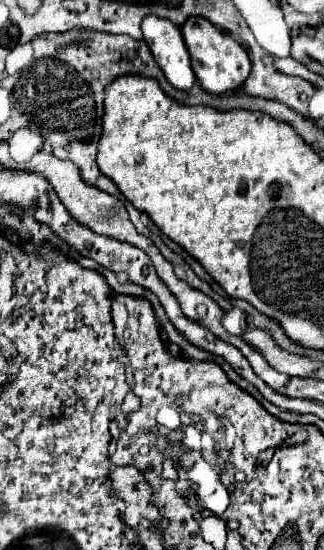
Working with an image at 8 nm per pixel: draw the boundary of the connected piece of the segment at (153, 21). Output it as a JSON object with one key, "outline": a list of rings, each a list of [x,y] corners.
{"outline":[[[146,16],[142,22],[142,32],[168,82],[178,90],[190,90],[196,76],[190,68],[190,54],[184,44],[182,30],[170,20]]]}

